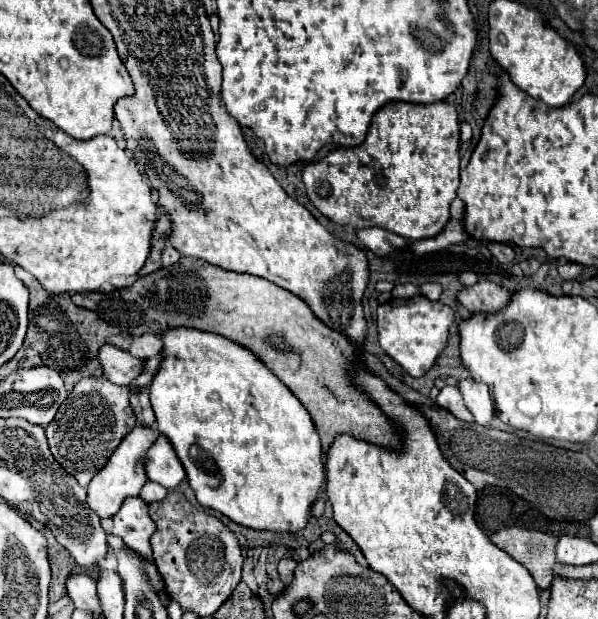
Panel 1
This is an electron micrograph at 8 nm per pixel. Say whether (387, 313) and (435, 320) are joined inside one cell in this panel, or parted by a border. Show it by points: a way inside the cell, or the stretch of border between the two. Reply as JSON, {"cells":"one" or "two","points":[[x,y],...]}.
{"cells":"one","points":[[424,333],[431,320]]}

